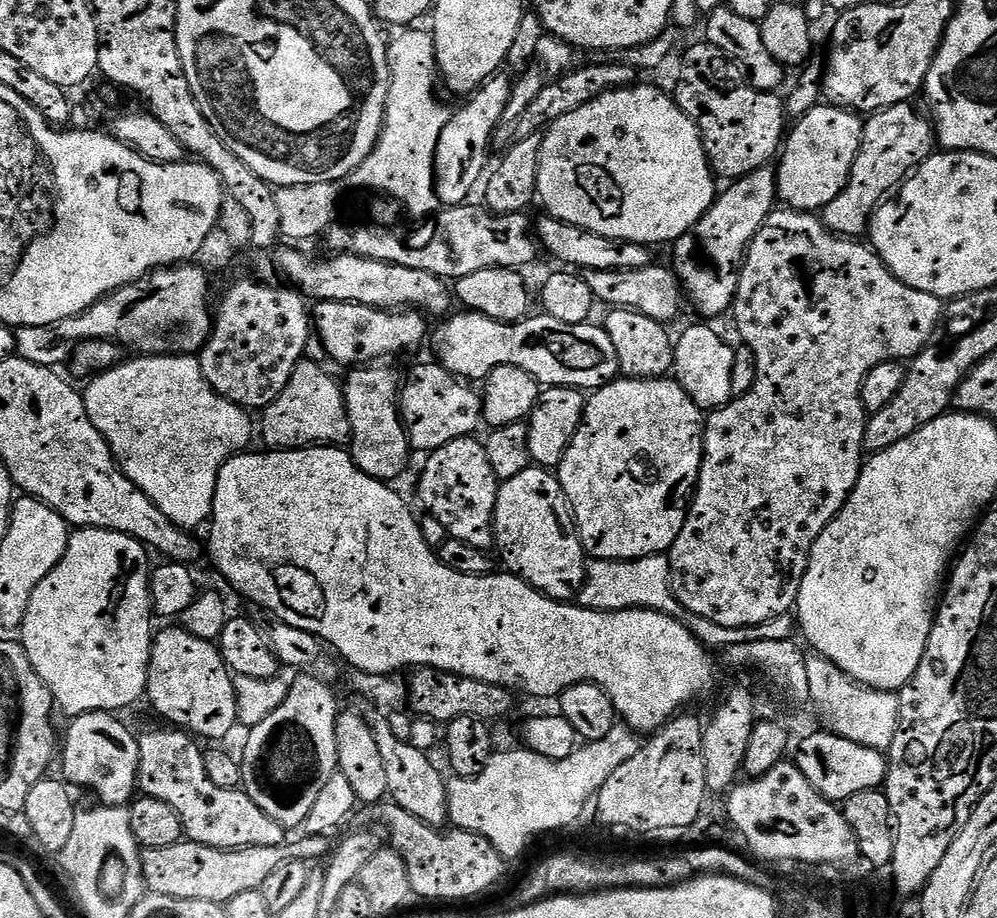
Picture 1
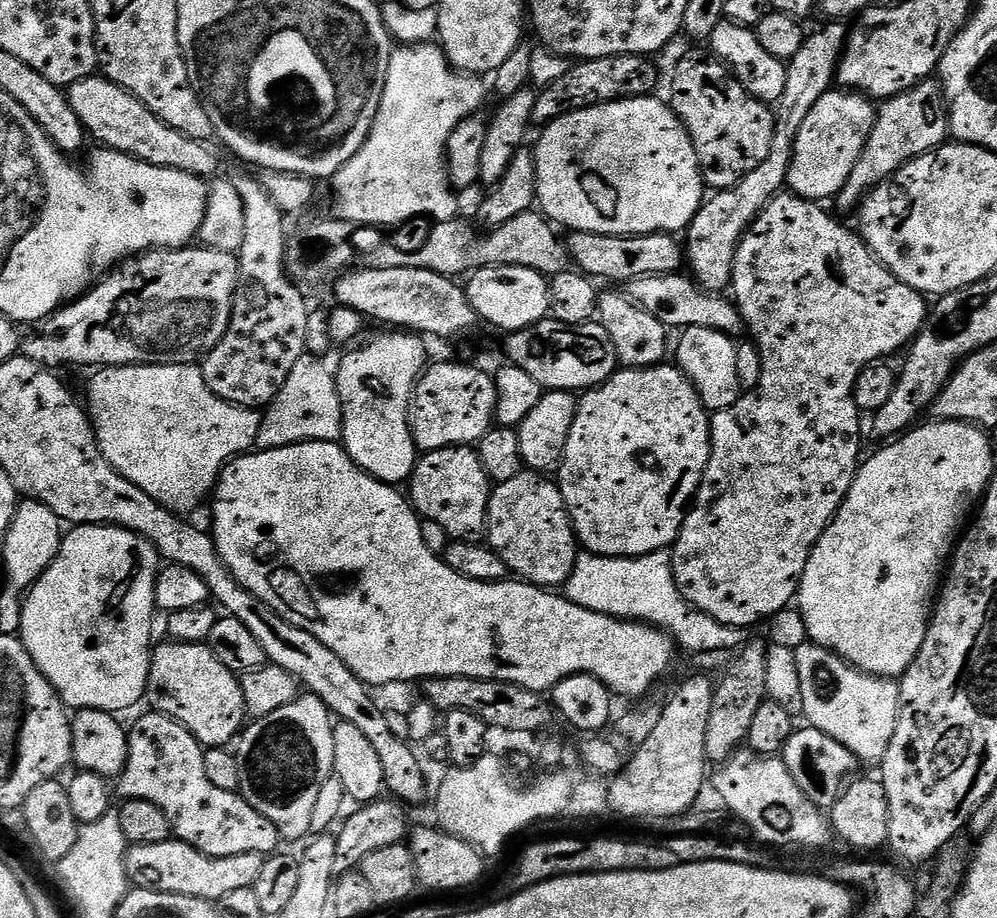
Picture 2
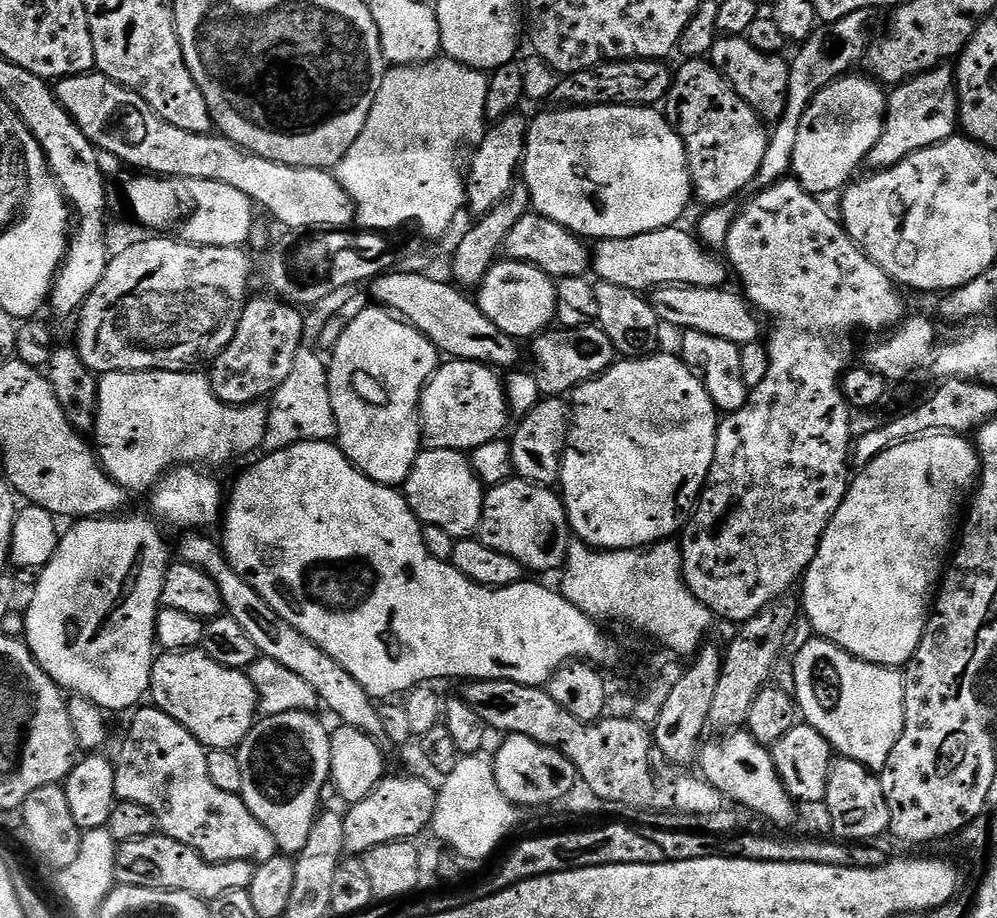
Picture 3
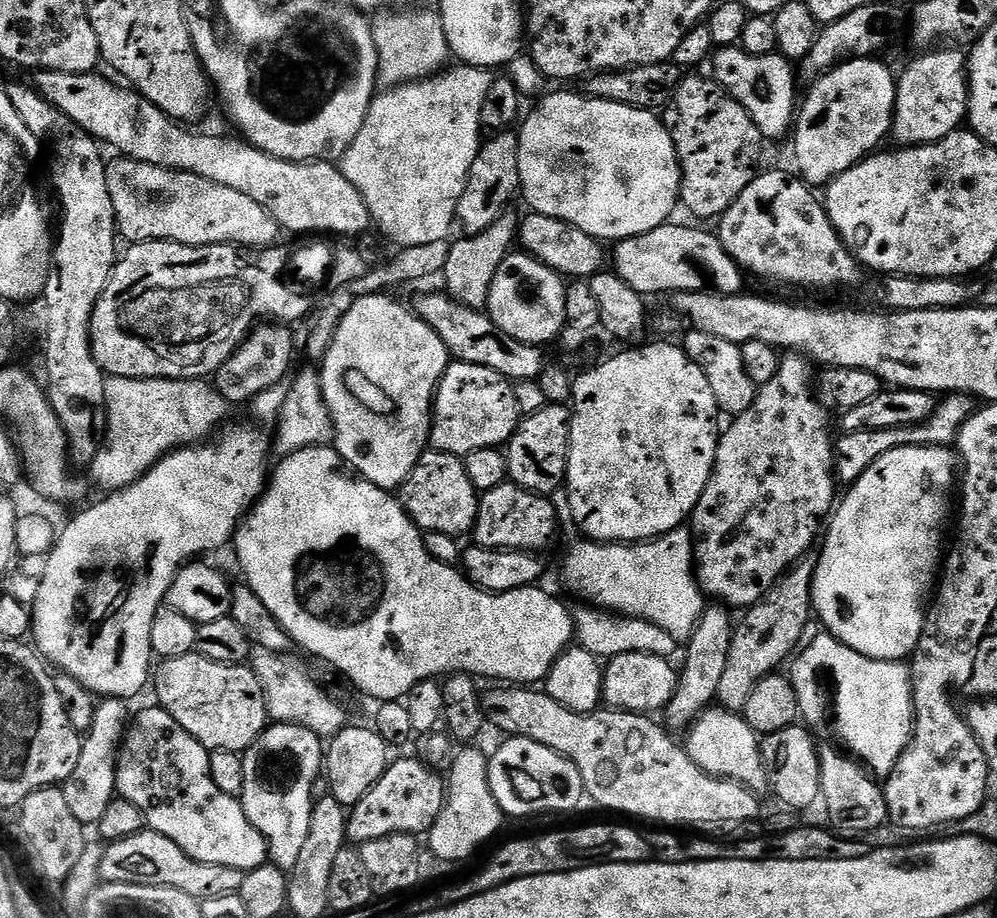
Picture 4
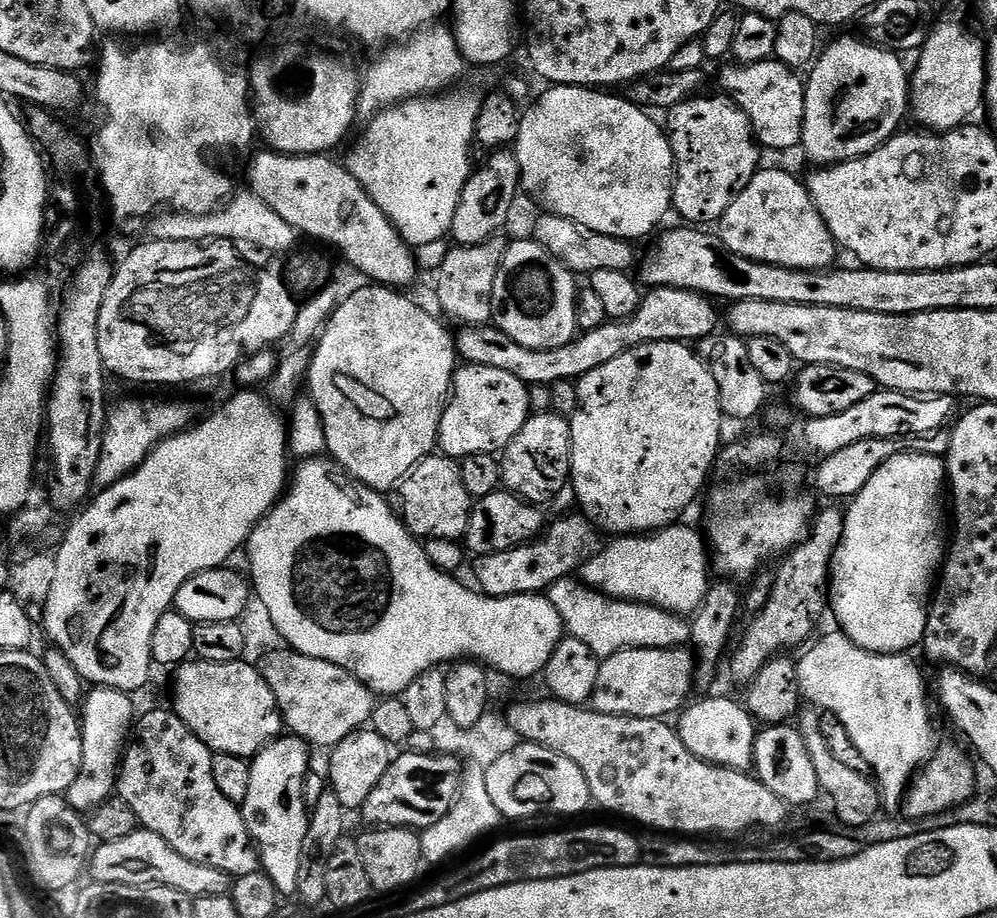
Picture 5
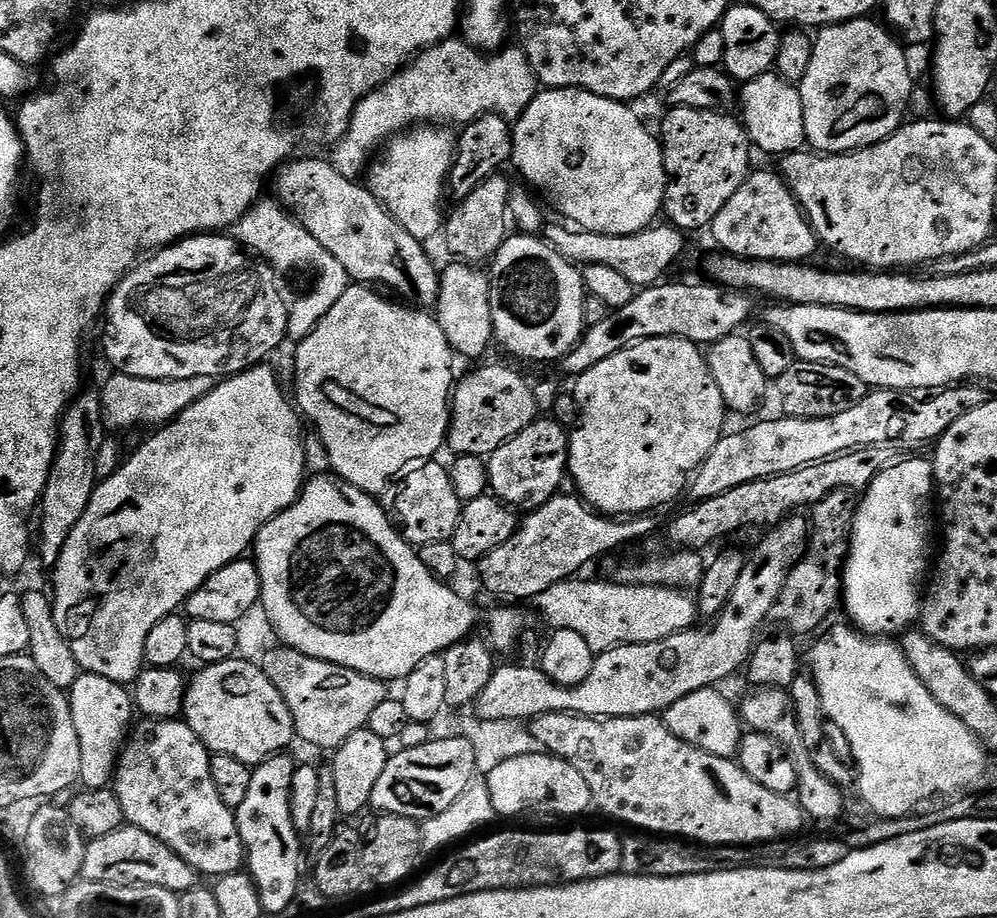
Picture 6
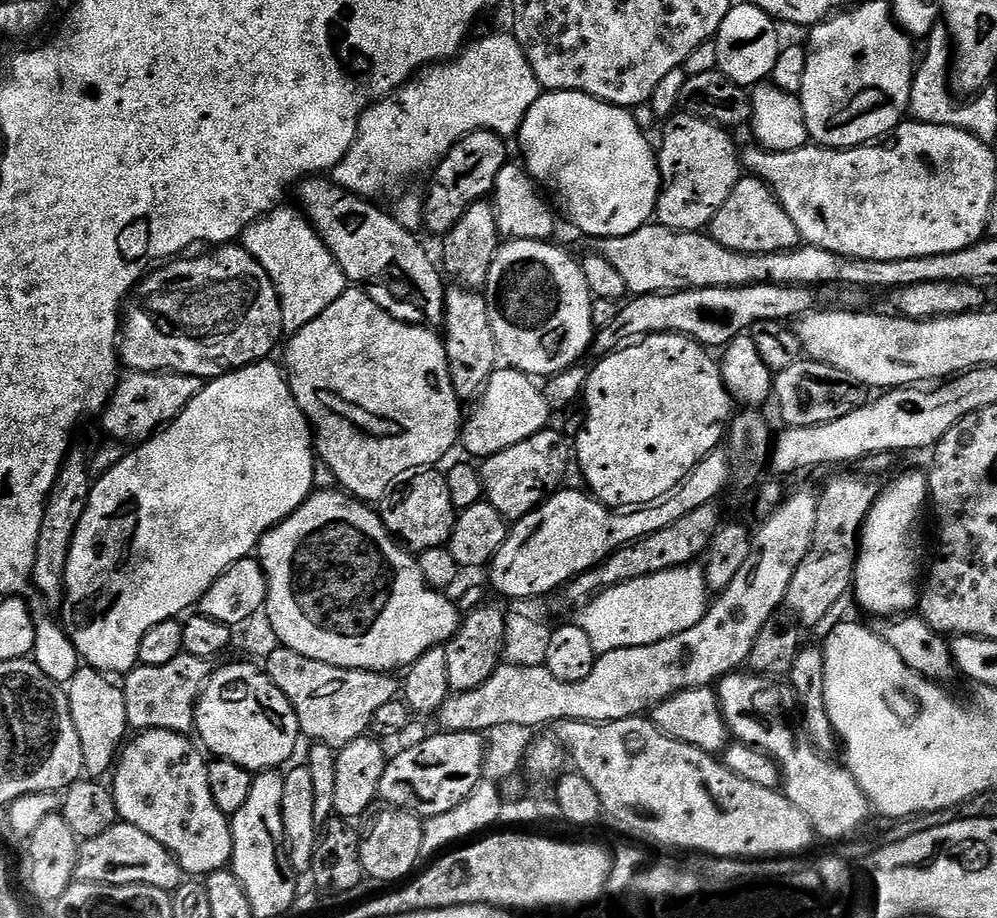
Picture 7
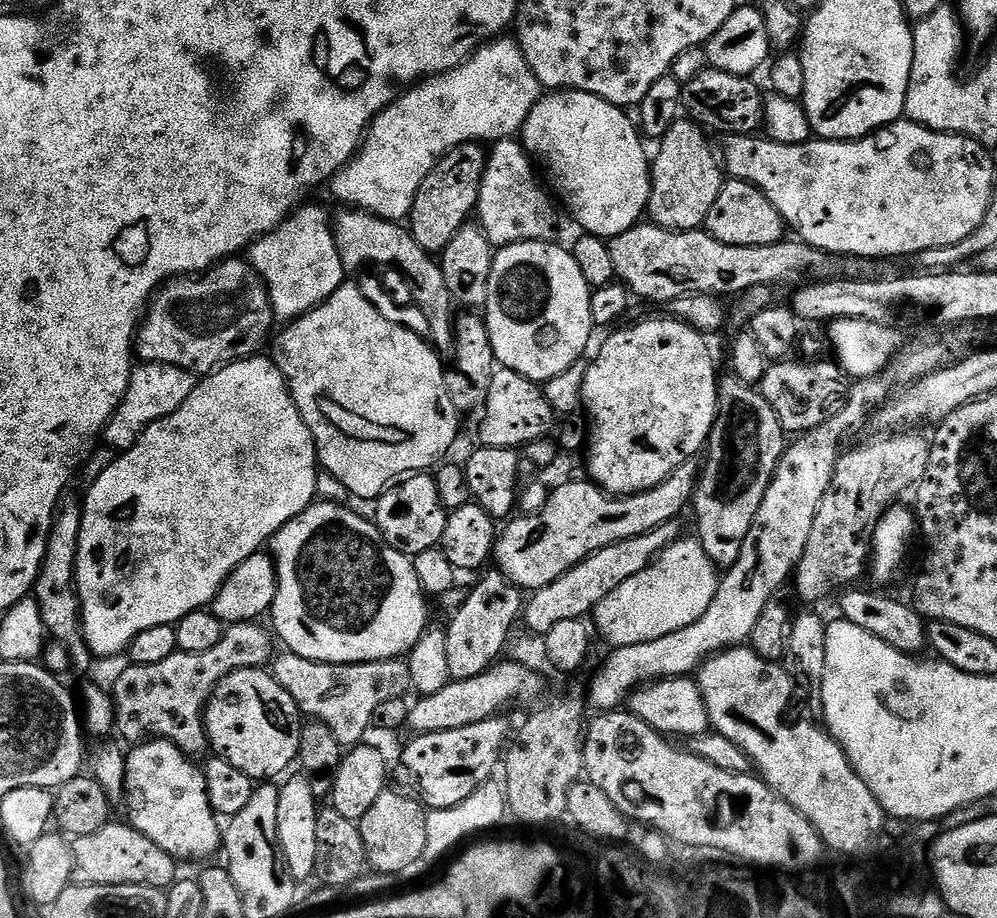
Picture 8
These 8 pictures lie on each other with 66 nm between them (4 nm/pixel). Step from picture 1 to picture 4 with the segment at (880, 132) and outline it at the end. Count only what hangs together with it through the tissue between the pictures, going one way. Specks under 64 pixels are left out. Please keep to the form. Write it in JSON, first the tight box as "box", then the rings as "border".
{"box":[891,46,968,146],"border":[[[940,46],[935,50],[925,51],[920,54],[917,60],[912,60],[908,64],[908,69],[904,73],[899,73],[896,81],[896,105],[894,106],[894,114],[892,115],[892,131],[891,139],[896,139],[900,146],[915,146],[918,144],[936,144],[942,138],[946,138],[951,132],[957,131],[968,119],[968,57],[959,47],[956,46]]]}

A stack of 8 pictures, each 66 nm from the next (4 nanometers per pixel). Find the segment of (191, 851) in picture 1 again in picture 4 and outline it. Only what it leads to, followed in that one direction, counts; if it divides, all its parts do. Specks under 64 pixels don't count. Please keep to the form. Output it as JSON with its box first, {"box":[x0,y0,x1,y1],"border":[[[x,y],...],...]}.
{"box":[100,830,244,900],"border":[[[145,830],[125,840],[108,844],[100,860],[100,879],[106,884],[133,884],[134,886],[166,886],[182,890],[196,900],[237,895],[244,881],[244,873],[231,866],[210,866],[210,862],[194,862],[170,838]]]}

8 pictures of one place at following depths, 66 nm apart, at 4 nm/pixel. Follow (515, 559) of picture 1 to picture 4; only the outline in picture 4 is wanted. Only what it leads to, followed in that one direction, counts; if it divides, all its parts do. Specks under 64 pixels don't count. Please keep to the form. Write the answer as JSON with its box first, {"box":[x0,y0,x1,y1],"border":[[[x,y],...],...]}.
{"box":[475,482,556,553],"border":[[[505,482],[502,486],[483,493],[480,496],[480,505],[476,515],[475,543],[482,548],[495,548],[509,552],[543,553],[543,548],[550,547],[556,540],[556,508],[548,500],[551,499],[547,495],[528,492],[511,482]]]}

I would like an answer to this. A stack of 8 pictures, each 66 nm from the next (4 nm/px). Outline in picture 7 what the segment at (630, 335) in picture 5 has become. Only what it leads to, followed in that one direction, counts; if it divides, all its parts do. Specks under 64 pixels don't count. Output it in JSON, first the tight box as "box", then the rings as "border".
{"box":[594,284,817,358],"border":[[[750,284],[746,288],[683,288],[680,292],[655,292],[645,296],[633,295],[621,307],[618,318],[614,318],[614,322],[602,326],[595,333],[594,352],[597,352],[595,354],[597,357],[603,358],[629,342],[635,342],[646,336],[657,336],[663,332],[689,336],[697,344],[703,344],[712,350],[715,348],[720,350],[735,336],[745,335],[752,325],[758,322],[763,320],[792,322],[808,312],[817,311],[816,292],[815,287],[806,284]]]}

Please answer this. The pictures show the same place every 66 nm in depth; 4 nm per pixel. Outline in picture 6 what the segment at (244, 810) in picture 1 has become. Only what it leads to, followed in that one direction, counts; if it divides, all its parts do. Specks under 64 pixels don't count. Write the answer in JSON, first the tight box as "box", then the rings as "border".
{"box":[114,718,246,878],"border":[[[144,718],[139,722],[127,737],[114,777],[125,821],[170,846],[201,877],[219,878],[241,871],[246,864],[242,834],[238,834],[234,809],[222,802],[210,778],[208,748],[183,719]]]}

